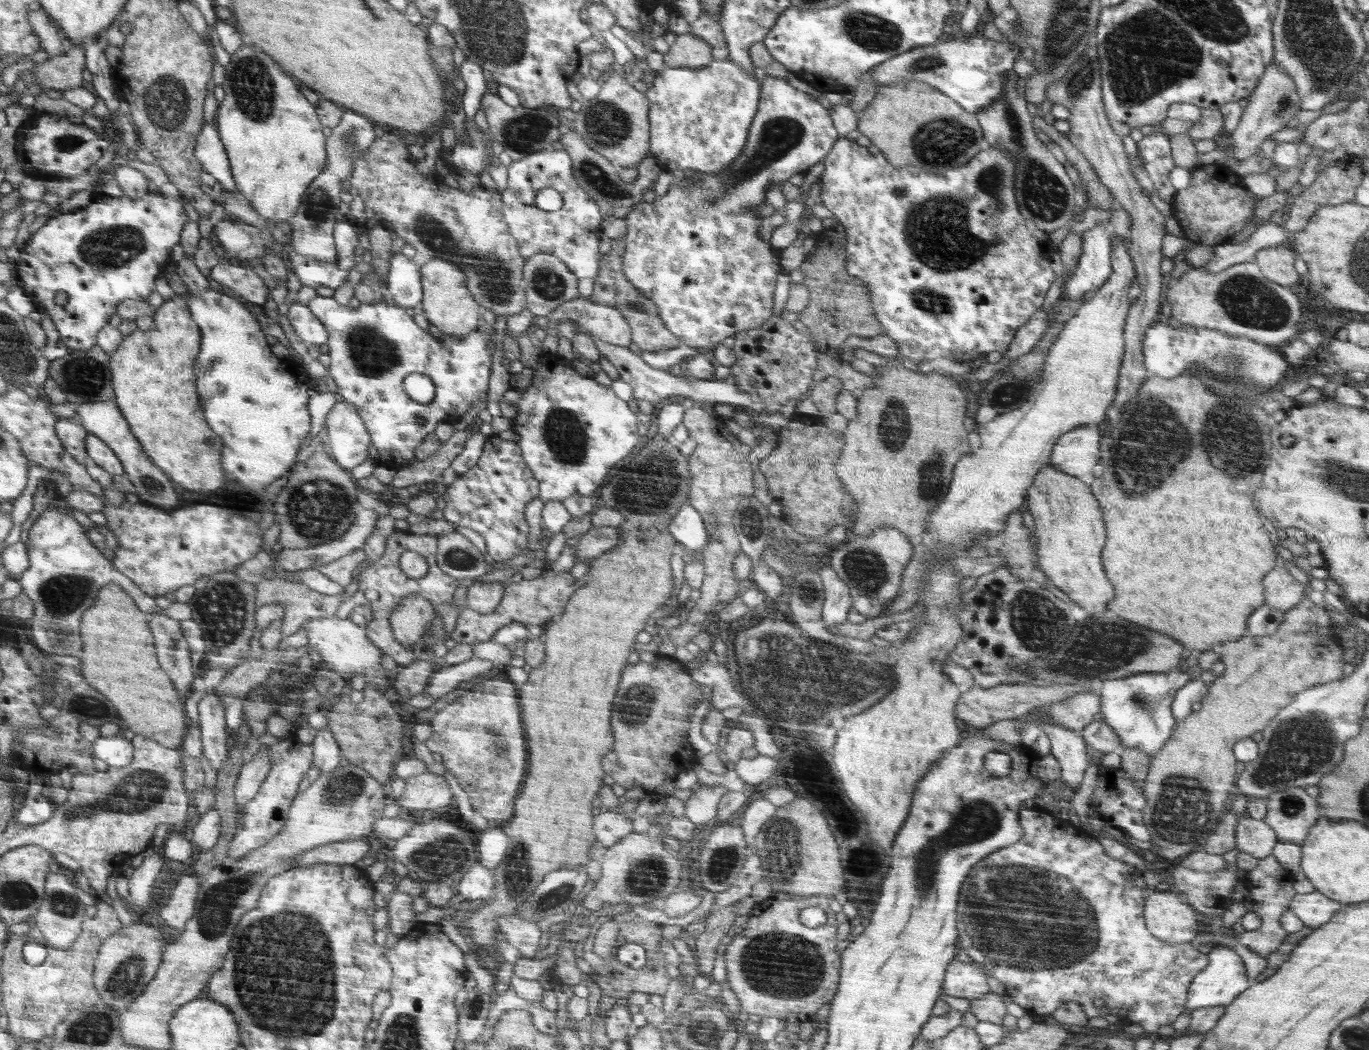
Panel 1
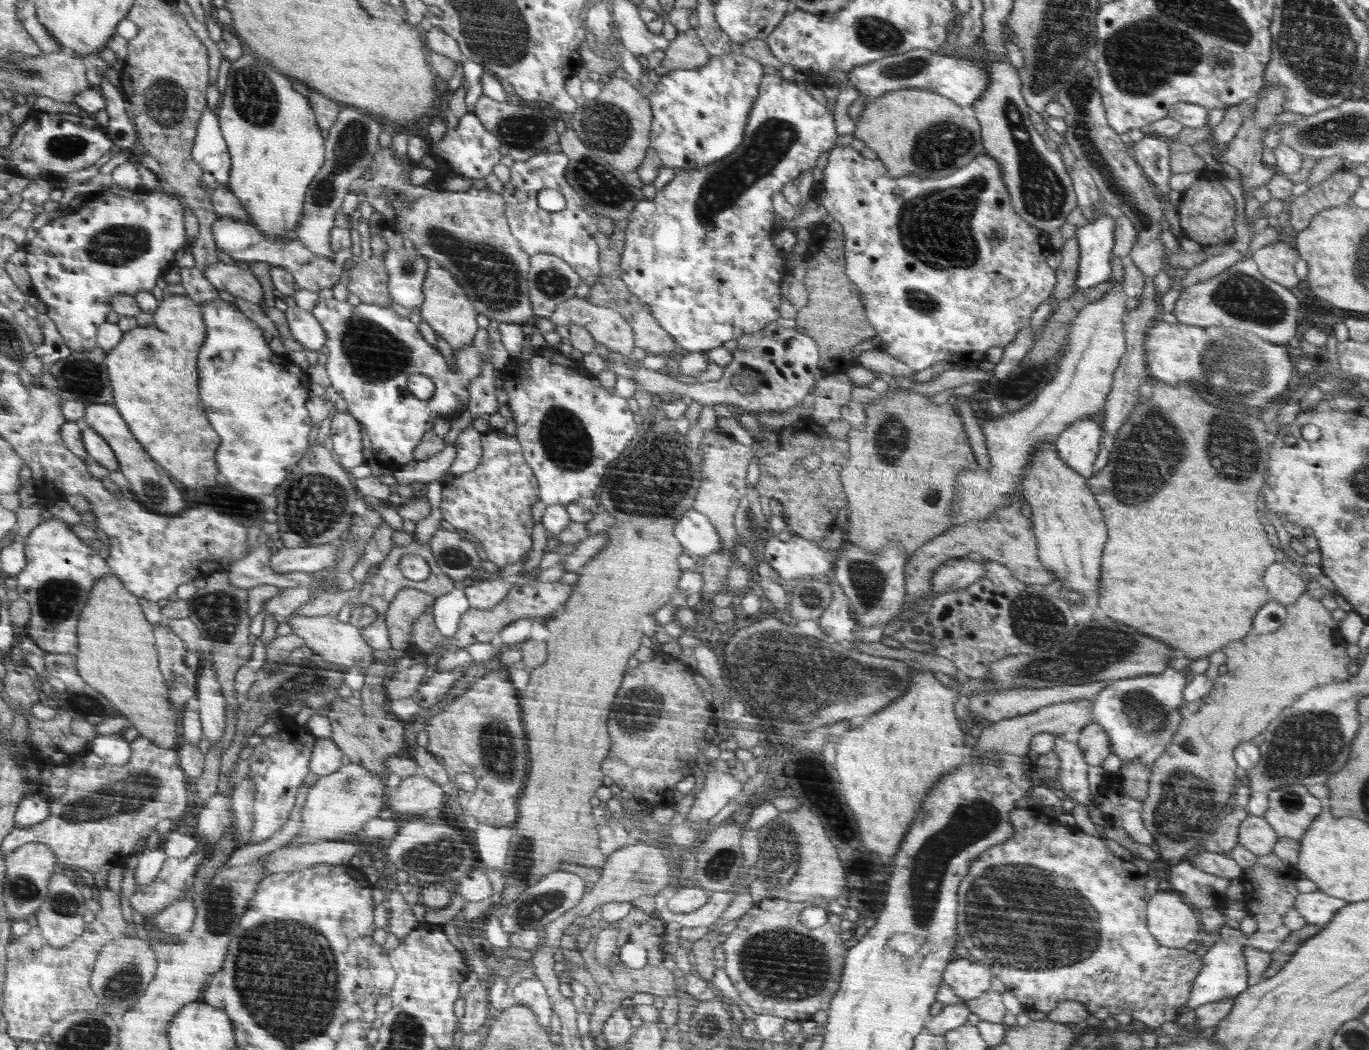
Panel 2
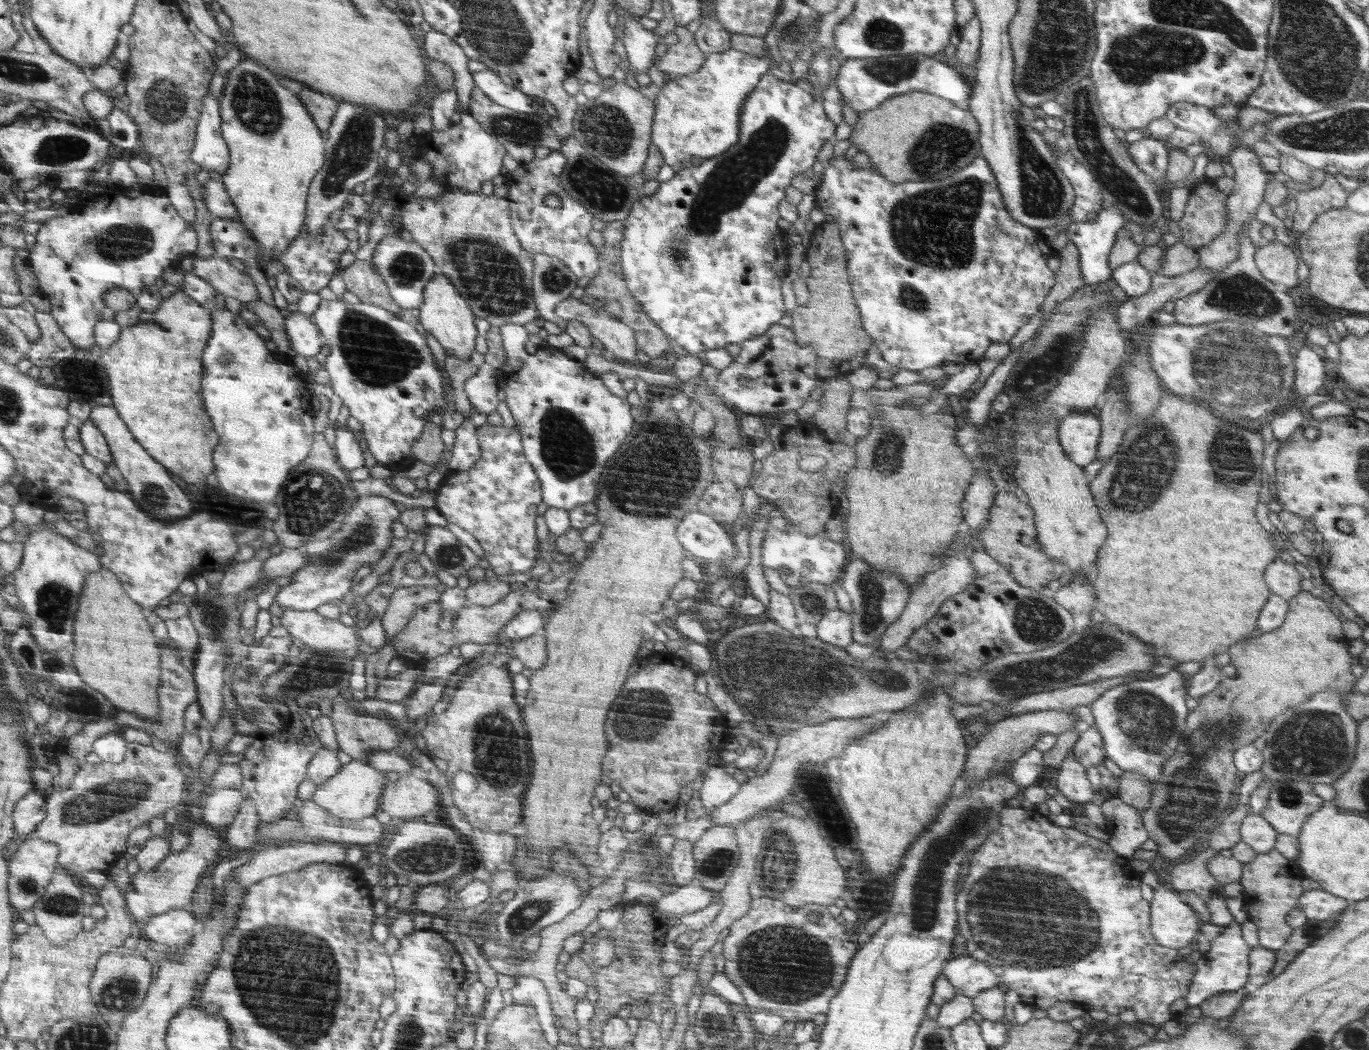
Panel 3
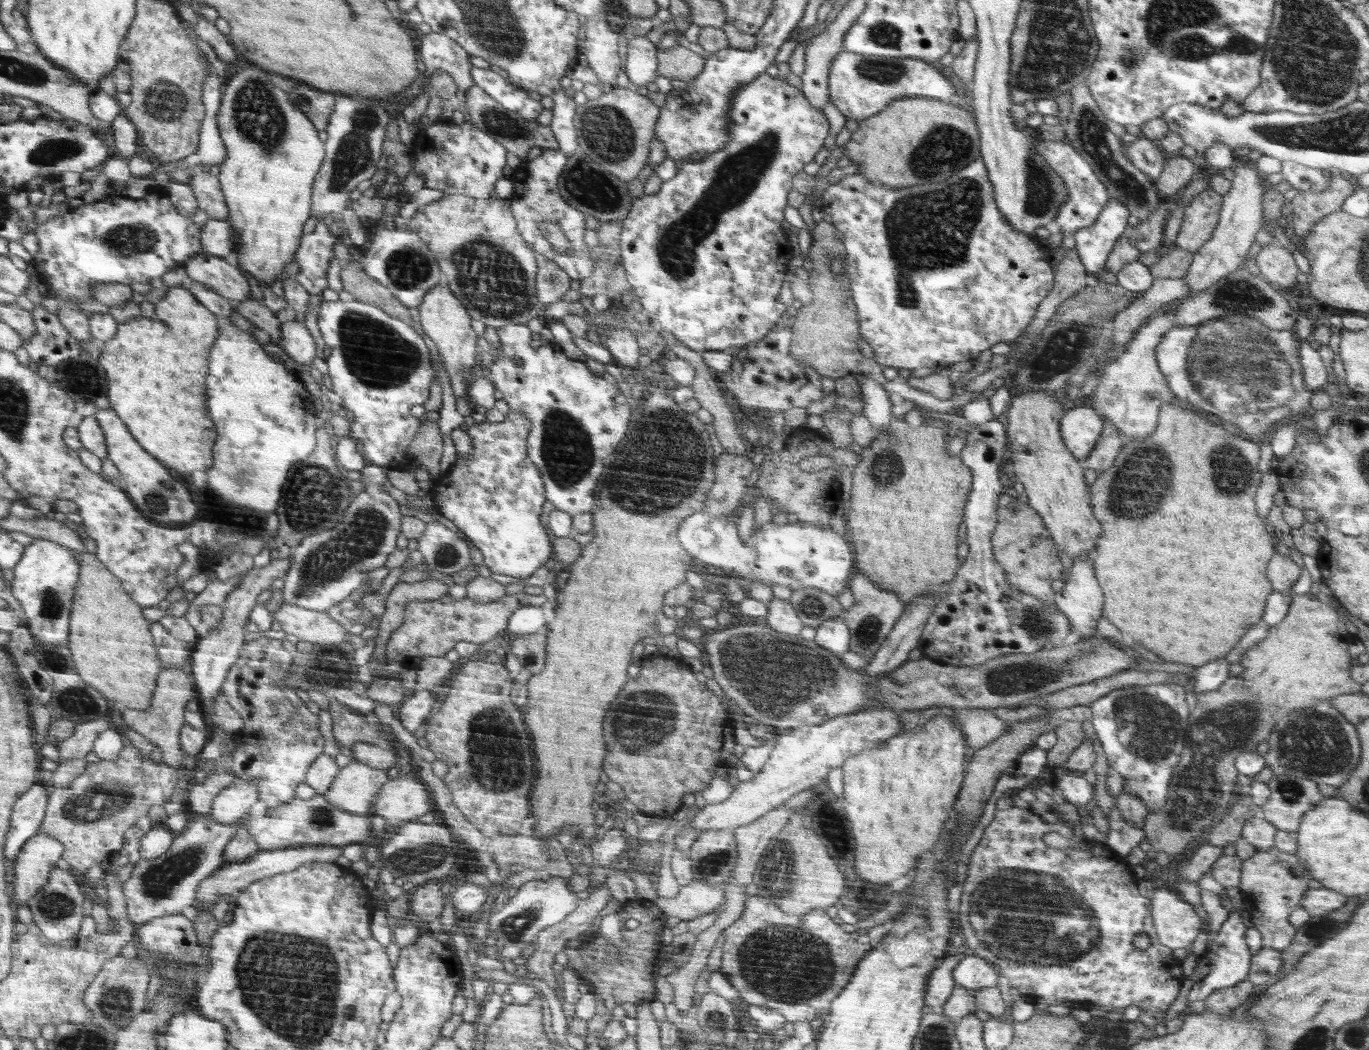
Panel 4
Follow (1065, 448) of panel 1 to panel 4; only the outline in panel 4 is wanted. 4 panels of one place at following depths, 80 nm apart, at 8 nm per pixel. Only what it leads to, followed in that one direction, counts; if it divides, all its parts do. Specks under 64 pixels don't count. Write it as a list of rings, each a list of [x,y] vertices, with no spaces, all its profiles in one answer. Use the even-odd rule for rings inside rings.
[[[1084,404],[1069,406],[1061,417],[1061,435],[1069,451],[1080,462],[1095,450],[1096,440],[1101,438],[1104,426],[1105,422],[1096,411]]]

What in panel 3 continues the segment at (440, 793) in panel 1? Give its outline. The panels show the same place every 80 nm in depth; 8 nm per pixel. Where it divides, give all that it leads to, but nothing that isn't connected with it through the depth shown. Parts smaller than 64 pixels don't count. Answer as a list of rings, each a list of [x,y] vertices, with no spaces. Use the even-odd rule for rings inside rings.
[[[403,774],[396,781],[388,781],[382,789],[378,812],[390,816],[392,821],[420,818],[438,804],[438,798],[440,798],[440,791],[435,786],[432,786],[429,782],[424,782],[422,779],[415,778],[411,774]]]

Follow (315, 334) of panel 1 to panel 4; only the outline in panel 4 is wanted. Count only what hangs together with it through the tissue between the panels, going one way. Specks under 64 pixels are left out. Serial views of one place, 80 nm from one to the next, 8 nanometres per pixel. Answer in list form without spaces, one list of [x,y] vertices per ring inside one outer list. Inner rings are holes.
[[[303,319],[283,322],[281,339],[277,345],[279,353],[297,367],[312,363],[316,356],[316,342],[304,323]]]

